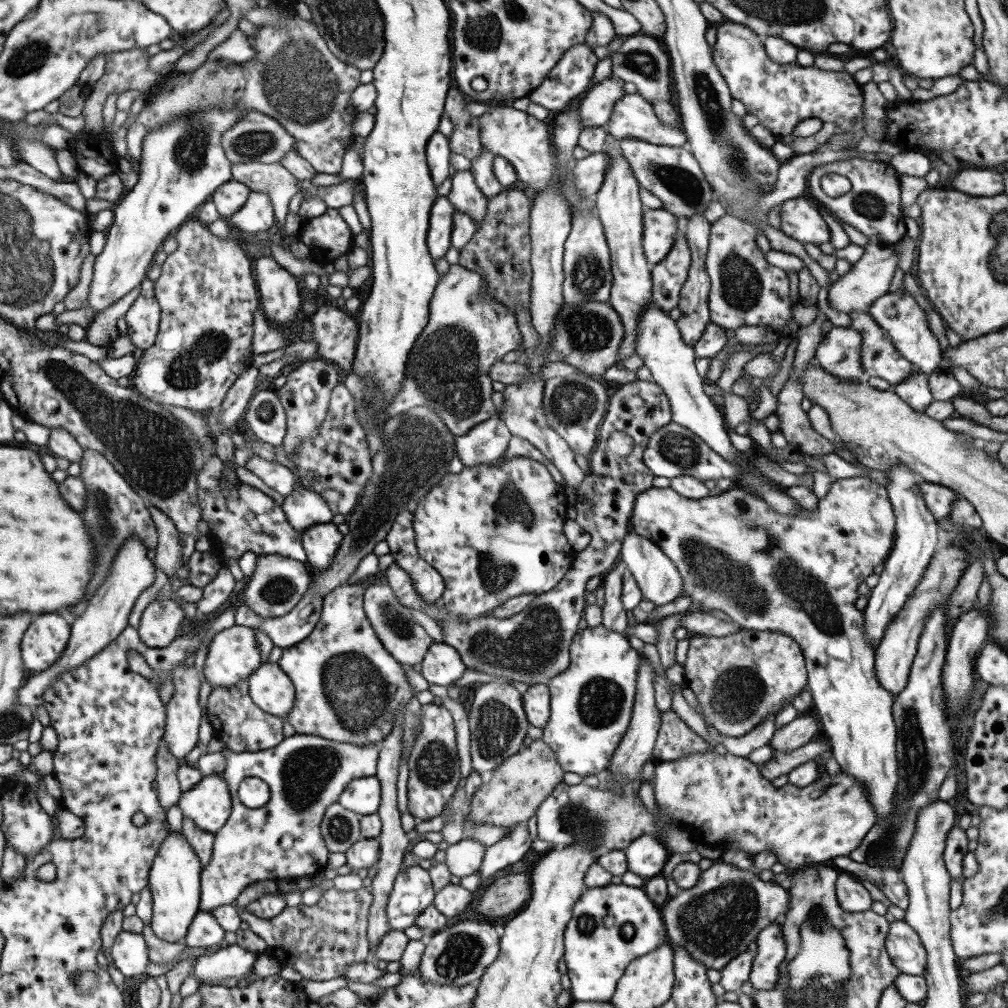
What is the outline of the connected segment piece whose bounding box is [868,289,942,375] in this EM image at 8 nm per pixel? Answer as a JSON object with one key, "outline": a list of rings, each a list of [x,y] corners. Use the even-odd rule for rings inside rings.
{"outline":[[[900,289],[892,293],[887,292],[873,301],[868,313],[879,327],[881,327],[881,330],[891,341],[891,344],[895,347],[898,354],[902,358],[905,358],[910,364],[917,367],[920,372],[928,375],[939,368],[942,353],[939,351],[938,340],[927,326],[925,313],[910,294],[907,295]],[[891,308],[893,308],[895,316],[887,316],[887,314],[885,314],[885,312],[891,310]]]}

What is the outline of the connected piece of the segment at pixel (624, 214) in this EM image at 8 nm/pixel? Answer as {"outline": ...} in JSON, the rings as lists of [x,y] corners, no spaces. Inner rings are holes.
{"outline":[[[607,148],[607,170],[603,176],[603,182],[599,190],[595,192],[595,212],[601,224],[604,238],[608,246],[611,260],[611,288],[609,289],[608,303],[619,314],[621,326],[623,326],[623,339],[617,349],[617,359],[612,365],[621,369],[621,360],[635,354],[635,334],[637,334],[637,322],[639,314],[647,308],[647,302],[651,296],[651,273],[648,262],[641,249],[641,233],[643,233],[642,212],[643,206],[639,201],[639,184],[631,172],[631,166],[627,165],[626,159],[617,148]]]}

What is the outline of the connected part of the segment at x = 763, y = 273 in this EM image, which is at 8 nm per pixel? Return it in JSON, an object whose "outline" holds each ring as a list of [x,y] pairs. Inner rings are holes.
{"outline":[[[721,216],[710,226],[705,272],[709,277],[709,320],[722,329],[735,330],[739,326],[769,326],[782,331],[791,320],[789,281],[786,272],[769,264],[755,245],[757,228],[732,217]]]}

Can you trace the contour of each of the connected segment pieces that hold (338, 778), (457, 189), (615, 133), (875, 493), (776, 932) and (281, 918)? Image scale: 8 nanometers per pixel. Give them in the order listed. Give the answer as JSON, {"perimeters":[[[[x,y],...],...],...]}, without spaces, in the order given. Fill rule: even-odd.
{"perimeters":[[[[294,733],[283,737],[273,748],[257,752],[236,753],[227,747],[221,749],[225,756],[223,780],[227,782],[231,798],[231,810],[223,826],[214,832],[214,842],[208,866],[200,870],[199,911],[211,912],[211,909],[221,905],[231,905],[237,895],[249,884],[259,880],[291,880],[296,878],[315,879],[325,868],[328,850],[324,846],[319,833],[325,809],[335,802],[345,789],[347,783],[361,777],[373,777],[376,771],[379,744],[349,744],[349,742],[333,742],[319,738],[313,734]],[[243,778],[259,778],[267,784],[269,798],[259,808],[247,808],[239,802],[237,796],[238,784]]],[[[471,170],[452,171],[451,188],[444,195],[453,204],[454,210],[465,214],[471,221],[474,221],[476,230],[484,222],[486,212],[486,198],[475,186]]],[[[623,94],[613,104],[604,131],[613,139],[638,139],[658,146],[685,146],[686,139],[679,129],[662,126],[655,117],[652,104],[635,94]]],[[[865,476],[833,479],[827,494],[817,500],[816,507],[813,510],[800,507],[797,510],[797,514],[783,516],[783,514],[773,512],[763,500],[759,500],[759,498],[738,488],[727,490],[721,494],[708,494],[703,498],[691,500],[690,498],[679,496],[669,487],[657,488],[651,486],[635,495],[628,524],[629,528],[639,536],[655,543],[663,551],[663,555],[675,566],[682,581],[682,588],[678,596],[689,598],[694,610],[699,608],[703,610],[719,610],[719,612],[726,614],[741,629],[785,634],[799,645],[805,663],[806,686],[811,694],[811,707],[819,714],[822,723],[821,732],[831,744],[832,757],[839,764],[841,773],[851,775],[851,777],[855,777],[855,781],[863,783],[863,789],[865,789],[865,793],[867,793],[867,797],[871,801],[871,809],[875,811],[875,820],[889,817],[893,813],[895,787],[897,787],[897,781],[899,780],[897,778],[898,762],[895,760],[895,741],[898,730],[895,730],[895,723],[891,714],[895,697],[887,693],[887,690],[884,690],[879,685],[879,681],[875,677],[875,667],[873,667],[875,647],[866,638],[862,611],[857,610],[854,606],[858,598],[857,586],[861,581],[865,581],[869,575],[873,574],[872,569],[875,566],[885,562],[893,546],[895,514],[893,514],[893,508],[891,508],[886,489]]],[[[779,920],[759,930],[755,944],[748,982],[757,990],[771,990],[779,978],[779,964],[785,956],[785,941]]],[[[335,887],[321,892],[317,902],[311,906],[303,903],[285,907],[277,916],[257,918],[237,907],[237,915],[246,922],[253,934],[264,940],[267,954],[281,966],[290,966],[303,979],[323,982],[342,977],[349,964],[368,960],[366,926],[372,896],[363,887],[357,890],[342,891]]]]}

